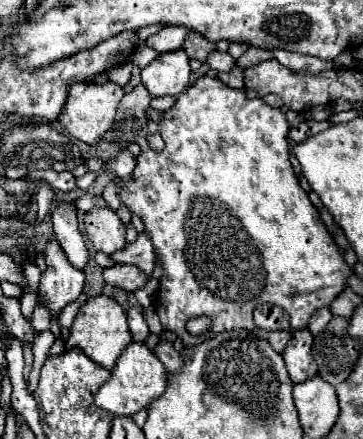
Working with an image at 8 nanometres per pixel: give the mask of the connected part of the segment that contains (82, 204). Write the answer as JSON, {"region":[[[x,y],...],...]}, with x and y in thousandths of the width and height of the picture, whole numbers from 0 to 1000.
{"region":[[[229,444],[215,451],[207,460],[212,478],[240,483],[248,474],[259,469],[295,469],[292,458],[281,451],[281,446],[248,446]]]}

